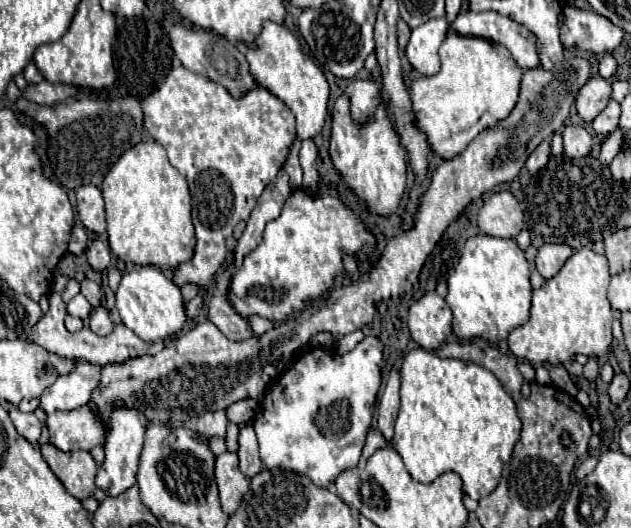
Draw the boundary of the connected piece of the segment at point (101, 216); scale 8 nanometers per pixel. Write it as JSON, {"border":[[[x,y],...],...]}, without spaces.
{"border":[[[81,185],[77,189],[77,215],[85,229],[95,235],[105,235],[105,209],[101,189],[95,185]]]}

